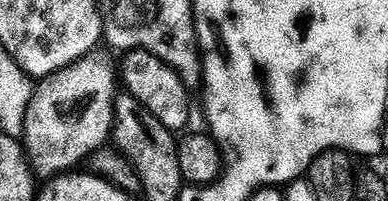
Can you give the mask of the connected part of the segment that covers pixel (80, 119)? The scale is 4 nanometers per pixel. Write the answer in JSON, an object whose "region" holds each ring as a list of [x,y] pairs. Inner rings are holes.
{"region":[[[86,56],[78,62],[73,62],[59,73],[51,75],[50,78],[40,79],[39,85],[33,91],[33,98],[26,109],[25,126],[23,133],[23,149],[28,157],[29,165],[36,177],[41,180],[51,180],[56,176],[68,174],[81,161],[88,159],[99,148],[97,142],[105,129],[110,129],[115,118],[115,102],[113,106],[113,78],[115,82],[115,70],[108,66],[98,56]],[[57,86],[61,86],[61,94],[69,98],[69,106],[78,106],[79,110],[75,116],[57,118]],[[93,94],[93,106],[91,110],[83,110],[83,106],[89,106],[89,96]]]}

